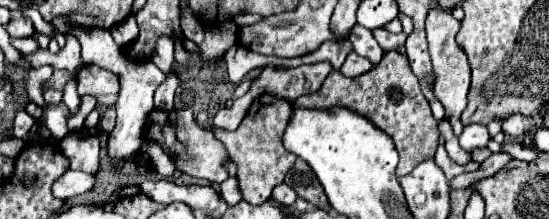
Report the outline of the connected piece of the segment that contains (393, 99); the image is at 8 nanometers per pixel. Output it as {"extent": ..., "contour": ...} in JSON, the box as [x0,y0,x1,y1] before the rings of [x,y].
{"extent":[296,51,438,177],"contour":[[[396,51],[385,52],[382,60],[368,73],[348,79],[338,71],[332,71],[322,87],[316,93],[304,95],[296,101],[296,107],[304,109],[330,109],[330,107],[348,107],[364,117],[368,117],[378,129],[392,137],[396,151],[400,153],[400,163],[396,169],[398,177],[408,175],[418,163],[434,159],[438,147],[438,121],[434,119],[426,97],[420,91],[418,79],[412,75],[406,55]]]}

